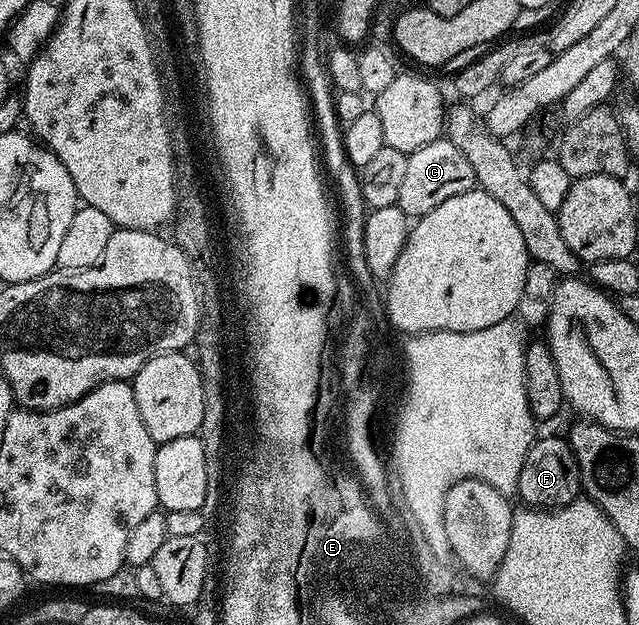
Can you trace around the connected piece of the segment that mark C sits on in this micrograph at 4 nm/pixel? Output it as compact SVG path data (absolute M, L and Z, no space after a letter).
M442 137L434 143L423 145L423 149L408 152L408 156L407 174L403 177L403 186L400 187L397 198L397 206L401 208L404 215L410 217L426 215L431 213L431 209L435 209L435 205L443 205L443 201L447 201L450 197L459 197L477 187L475 169L471 169L471 161L467 161L465 154L454 143L450 143L448 138Z

